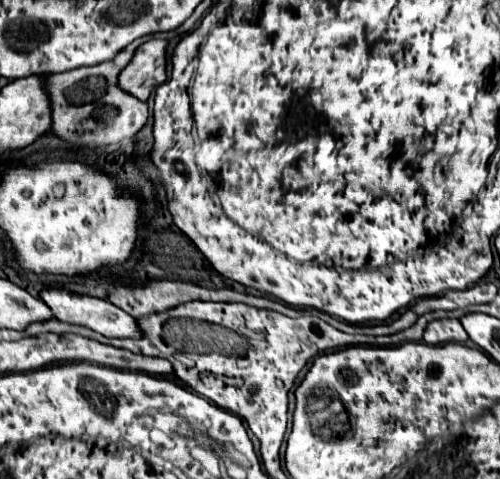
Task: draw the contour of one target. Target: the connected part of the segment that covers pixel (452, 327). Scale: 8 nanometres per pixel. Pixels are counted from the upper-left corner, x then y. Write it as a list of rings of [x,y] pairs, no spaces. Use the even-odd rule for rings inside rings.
[[[442,318],[428,324],[424,332],[426,344],[444,344],[444,342],[466,342],[468,334],[456,318]]]

